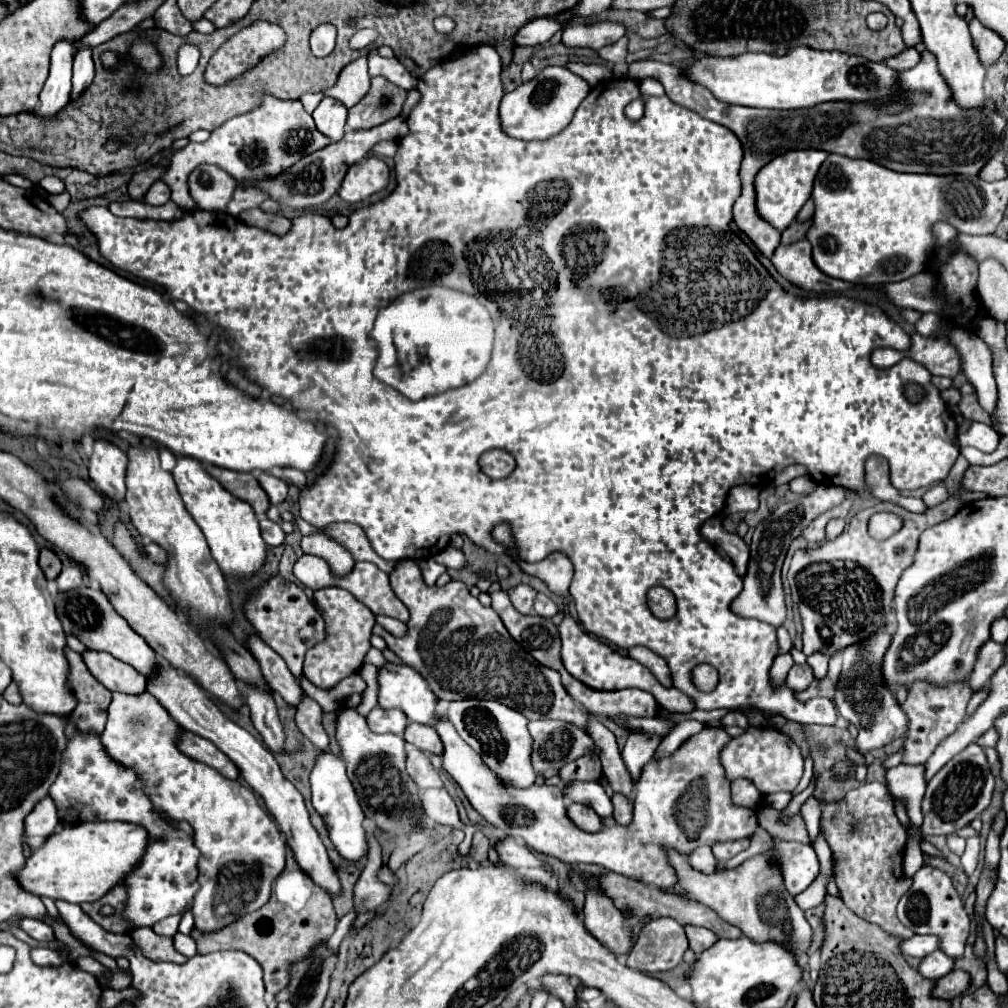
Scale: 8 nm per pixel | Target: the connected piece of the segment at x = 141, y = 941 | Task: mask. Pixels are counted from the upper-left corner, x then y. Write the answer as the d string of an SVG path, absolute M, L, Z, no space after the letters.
M142 927L134 929L132 933L134 943L140 947L140 951L150 959L150 961L172 961L172 963L184 963L186 957L180 955L172 947L172 939L168 937L158 937L152 929Z

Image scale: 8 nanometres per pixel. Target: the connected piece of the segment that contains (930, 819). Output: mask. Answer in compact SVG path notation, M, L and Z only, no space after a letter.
M968 745L962 753L952 757L930 781L926 795L922 799L922 833L924 835L950 835L966 827L974 817L978 817L992 799L994 783L984 749L978 745Z

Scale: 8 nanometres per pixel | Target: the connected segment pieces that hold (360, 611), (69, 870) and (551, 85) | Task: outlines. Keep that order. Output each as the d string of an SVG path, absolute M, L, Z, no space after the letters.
M324 587L314 591L314 603L320 607L320 615L326 623L326 639L314 645L304 659L304 675L320 689L332 689L342 679L360 671L364 657L368 653L372 627L374 627L374 613L354 599L346 589L340 587Z
M90 821L64 827L62 831L52 833L44 839L44 843L32 851L26 859L26 865L14 873L18 885L36 897L48 897L52 901L68 901L68 903L84 903L84 901L98 901L108 889L118 885L138 863L144 855L148 843L148 833L142 825L122 823L122 821Z
M544 67L532 81L522 83L512 93L506 93L500 103L502 131L520 141L546 141L558 135L574 117L574 111L591 87L578 75L564 67Z

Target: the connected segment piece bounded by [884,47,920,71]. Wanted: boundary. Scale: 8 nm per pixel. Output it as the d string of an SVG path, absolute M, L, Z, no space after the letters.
M908 47L902 53L898 53L898 57L890 57L888 61L884 61L884 65L892 67L896 71L902 71L902 69L910 69L918 61L920 61L920 53L914 47Z

